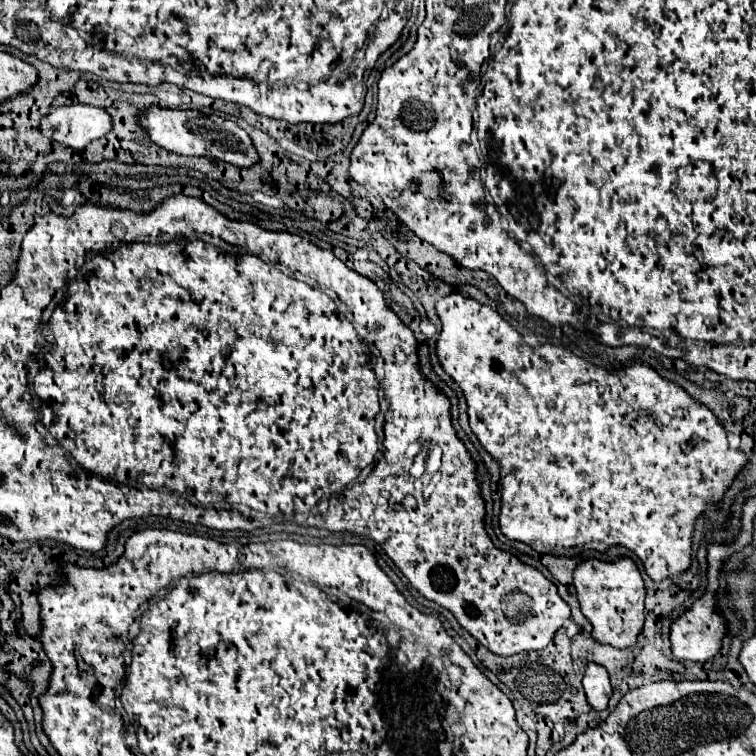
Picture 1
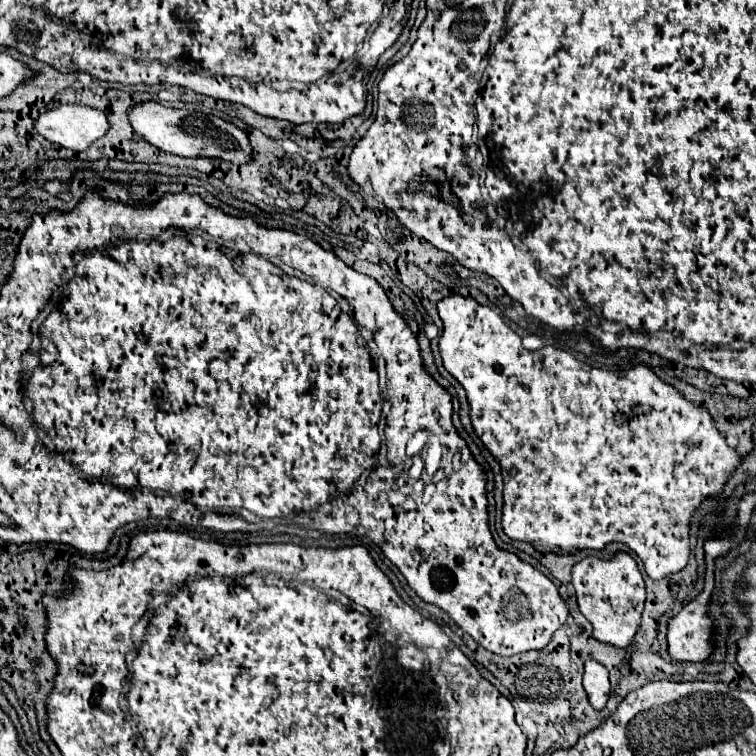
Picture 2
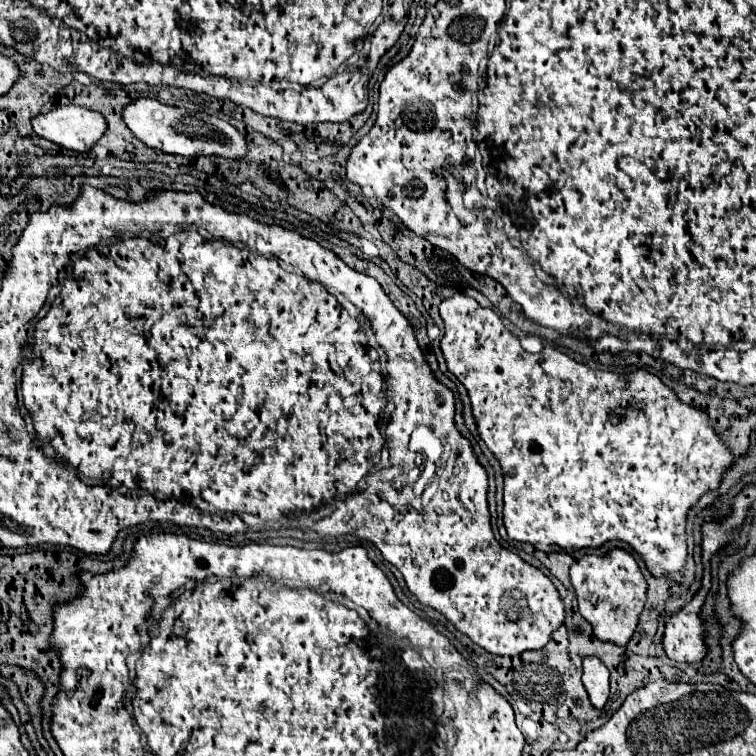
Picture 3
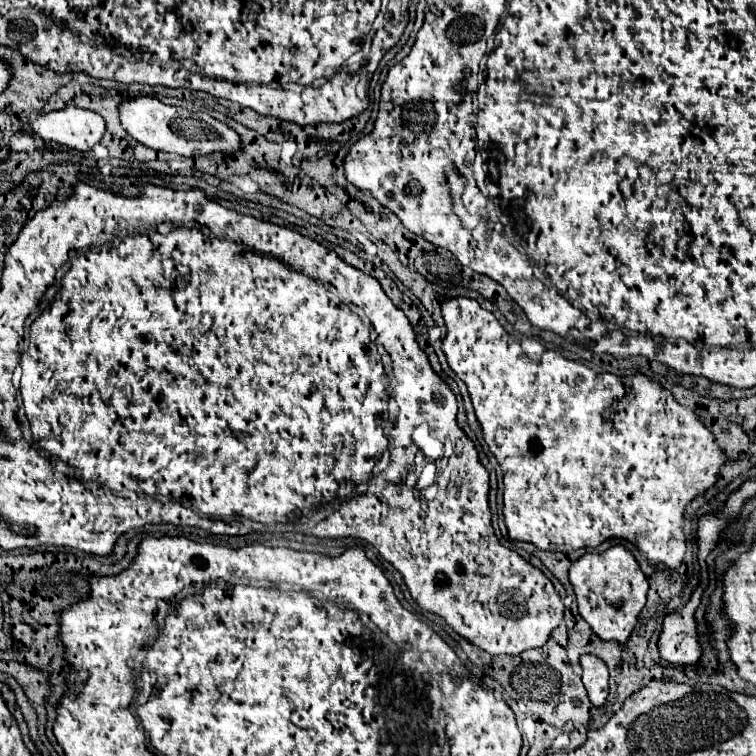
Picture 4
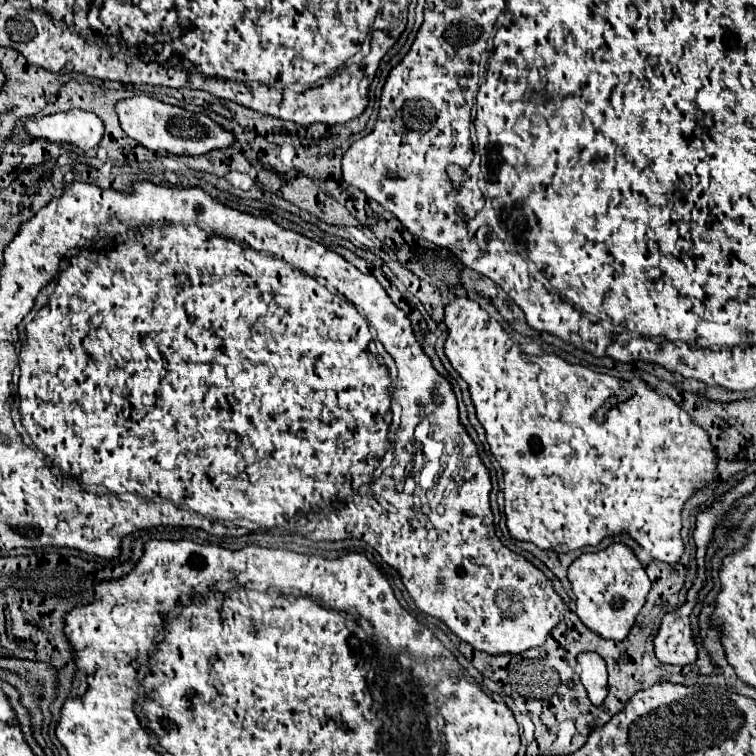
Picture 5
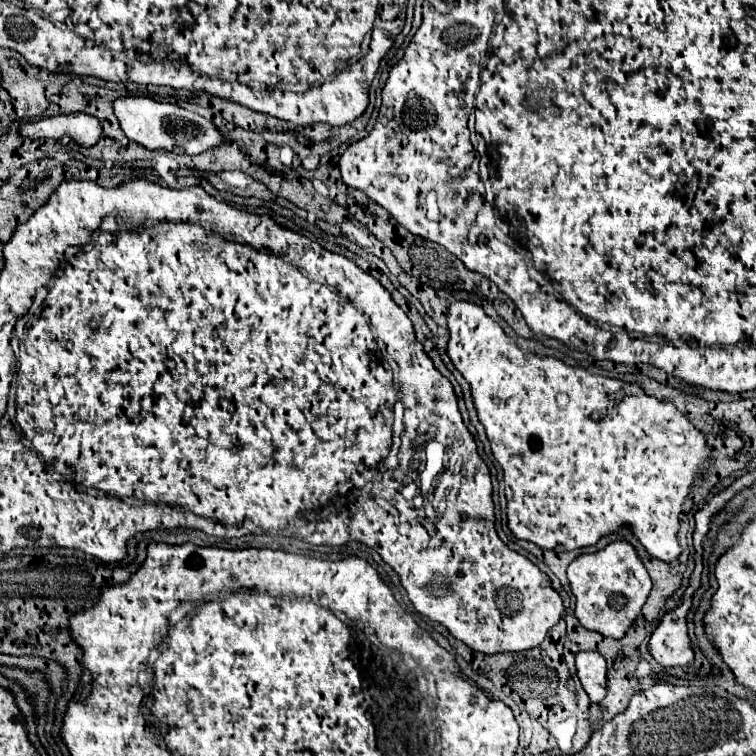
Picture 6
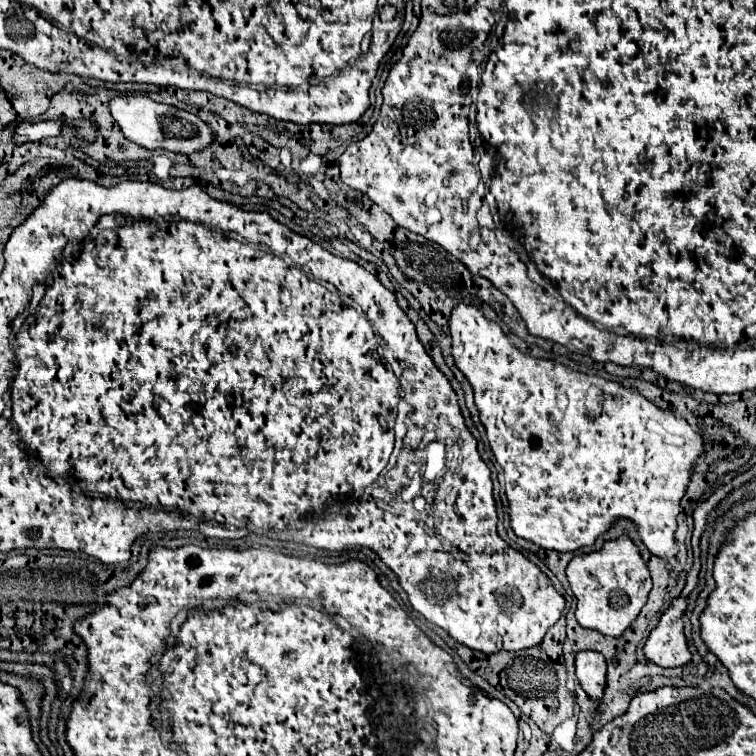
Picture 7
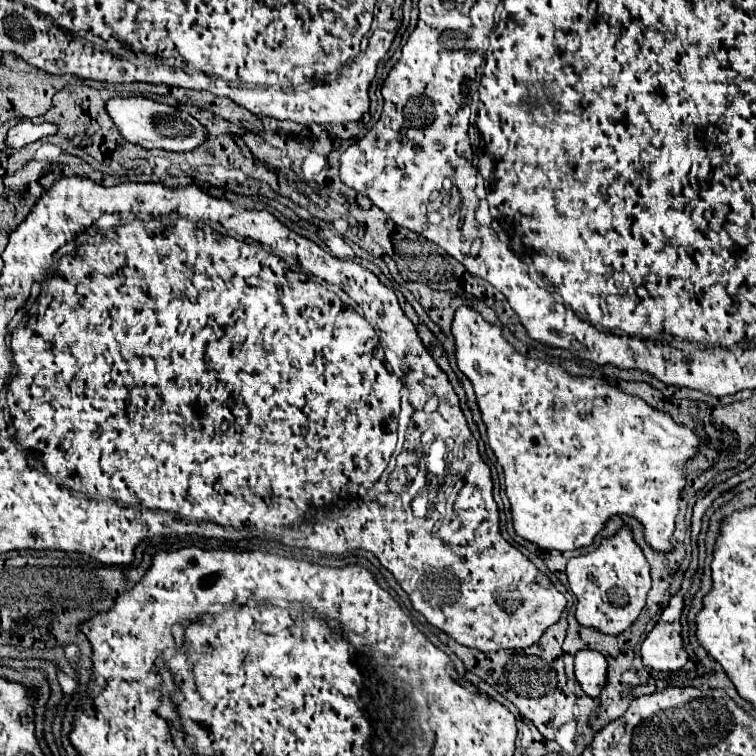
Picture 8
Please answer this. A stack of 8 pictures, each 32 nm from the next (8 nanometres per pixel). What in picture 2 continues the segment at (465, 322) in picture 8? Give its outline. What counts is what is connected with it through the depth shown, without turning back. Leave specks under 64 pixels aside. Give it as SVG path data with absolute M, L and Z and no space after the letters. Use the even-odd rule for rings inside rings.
M462 294L448 296L438 302L438 312L444 322L444 334L440 338L440 354L444 360L444 366L464 386L468 394L470 418L478 438L492 452L492 456L502 464L502 476L504 476L502 526L508 538L528 542L540 552L556 552L556 554L574 554L576 550L586 550L586 548L602 550L608 542L624 542L642 558L647 574L654 580L661 580L685 568L690 556L690 548L688 548L690 514L698 508L702 498L710 494L718 494L722 490L728 474L740 462L740 456L726 444L724 436L712 424L708 410L684 400L682 394L678 394L670 384L662 382L648 366L636 366L627 372L614 372L592 368L586 362L576 360L570 351L554 345L545 345L538 352L528 352L524 348L516 350L518 346L516 334L504 324L502 316L498 316L488 306L480 306L474 298L468 298Z

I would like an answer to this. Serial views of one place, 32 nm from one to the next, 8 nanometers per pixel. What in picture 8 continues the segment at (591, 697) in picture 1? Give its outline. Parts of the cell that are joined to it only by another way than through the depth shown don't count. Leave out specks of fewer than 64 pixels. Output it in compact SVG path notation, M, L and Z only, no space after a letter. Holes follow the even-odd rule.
M580 650L574 658L574 672L580 688L596 698L606 682L606 658L596 650Z

